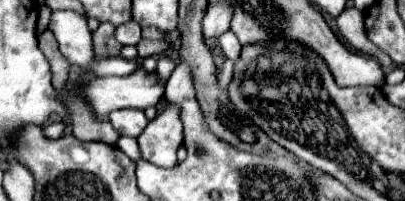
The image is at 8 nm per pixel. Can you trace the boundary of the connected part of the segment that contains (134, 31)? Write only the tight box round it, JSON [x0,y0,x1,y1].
[115,20,141,46]

